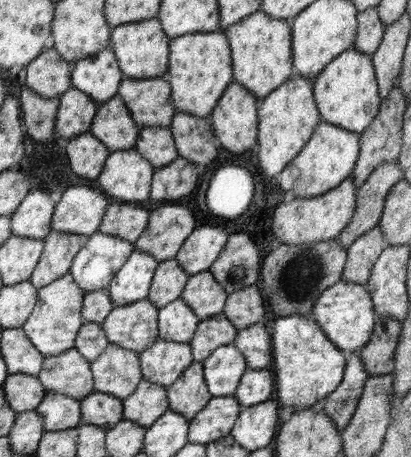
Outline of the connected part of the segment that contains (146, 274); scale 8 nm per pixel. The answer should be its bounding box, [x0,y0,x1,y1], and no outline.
[106,248,158,306]

